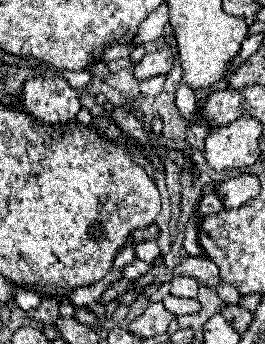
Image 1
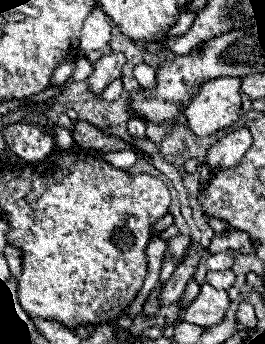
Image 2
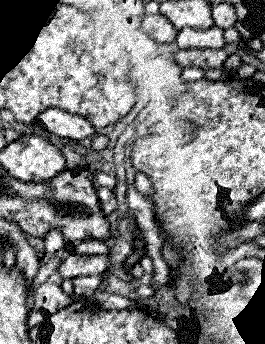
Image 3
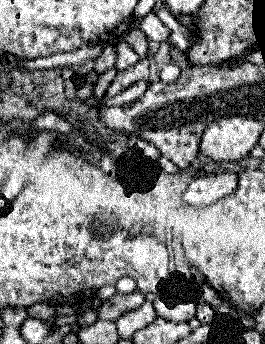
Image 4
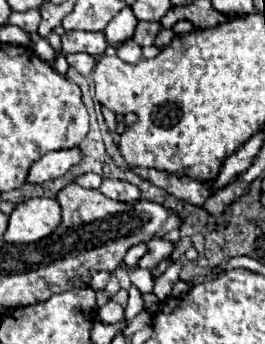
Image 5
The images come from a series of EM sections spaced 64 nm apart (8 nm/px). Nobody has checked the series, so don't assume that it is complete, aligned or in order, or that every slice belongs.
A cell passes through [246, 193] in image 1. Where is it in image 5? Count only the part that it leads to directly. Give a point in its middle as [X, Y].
[56, 163]

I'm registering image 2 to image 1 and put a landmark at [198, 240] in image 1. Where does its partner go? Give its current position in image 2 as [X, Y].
[219, 210]

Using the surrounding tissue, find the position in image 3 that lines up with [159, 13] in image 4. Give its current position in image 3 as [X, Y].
[32, 304]

